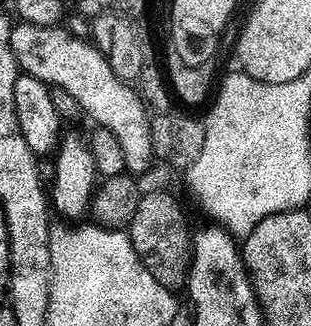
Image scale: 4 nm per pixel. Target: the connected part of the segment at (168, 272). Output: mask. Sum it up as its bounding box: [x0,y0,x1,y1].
[126,190,192,292]

